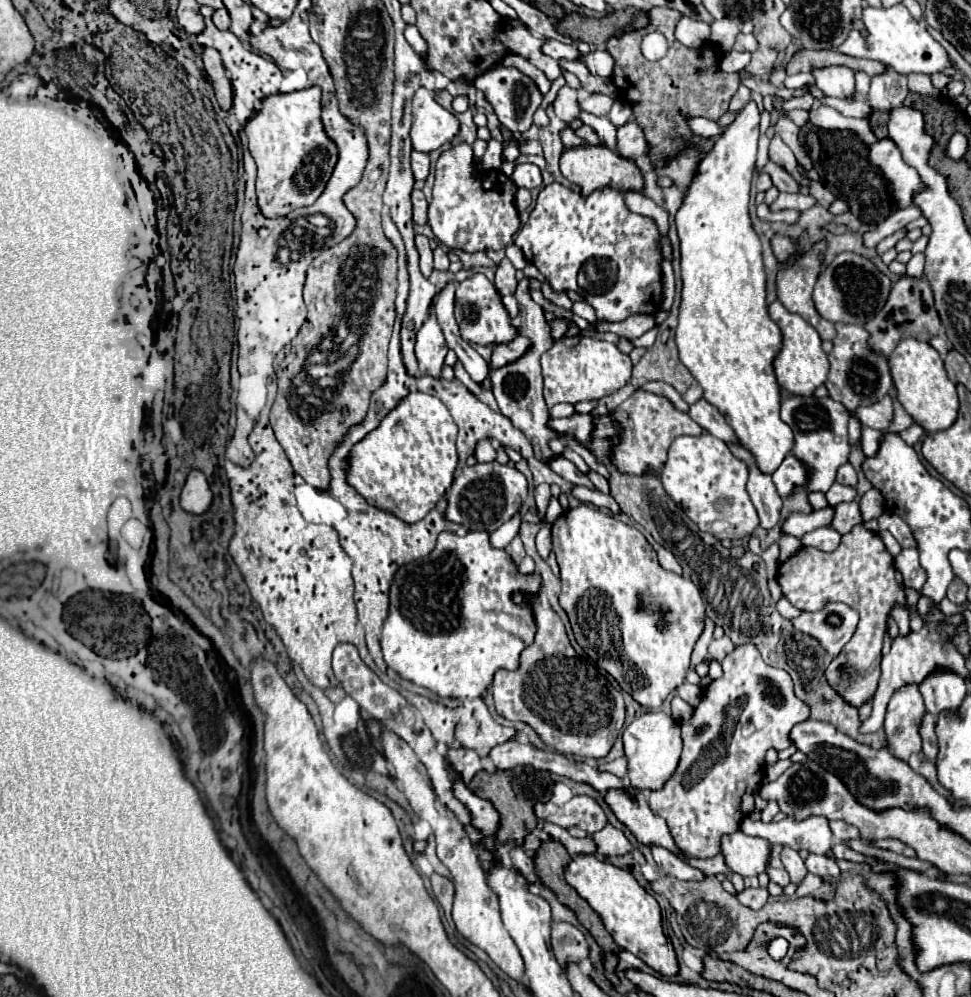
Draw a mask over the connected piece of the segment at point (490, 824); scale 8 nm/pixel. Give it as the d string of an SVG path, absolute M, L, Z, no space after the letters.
M451 773L455 779L455 787L453 793L455 797L465 803L473 815L473 823L475 827L479 827L485 833L485 845L487 849L493 849L493 841L495 841L495 831L499 825L499 813L495 811L495 807L491 807L491 803L487 803L485 799L479 799L475 793L471 793L467 789L467 785L459 779L459 773Z

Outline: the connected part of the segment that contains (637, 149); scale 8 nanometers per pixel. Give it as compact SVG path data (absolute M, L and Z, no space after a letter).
M627 121L623 127L617 129L617 153L619 155L627 159L635 159L647 153L647 149L649 145L647 145L645 133L637 121Z

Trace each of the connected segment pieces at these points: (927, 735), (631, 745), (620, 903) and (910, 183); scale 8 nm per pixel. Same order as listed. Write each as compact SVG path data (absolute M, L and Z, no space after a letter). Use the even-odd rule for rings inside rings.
M925 713L923 715L923 721L919 725L919 735L921 735L921 741L923 741L923 753L925 757L929 757L931 761L935 761L935 755L937 755L937 737L935 737L935 715L931 713Z
M649 711L637 717L623 731L623 745L627 757L627 775L631 779L631 787L635 789L659 789L663 783L675 773L679 755L681 755L681 731L679 723L667 717L663 711Z
M573 855L571 863L565 869L565 881L601 917L605 929L611 933L611 937L621 949L631 951L633 955L643 959L651 969L667 977L677 975L677 957L671 941L663 935L659 903L635 881L629 871L619 869L609 861L599 859L597 855Z
M889 137L869 145L869 151L871 151L871 163L877 165L883 171L883 175L893 183L893 195L899 207L901 209L909 207L911 195L923 189L923 183L917 171L903 163L897 145Z

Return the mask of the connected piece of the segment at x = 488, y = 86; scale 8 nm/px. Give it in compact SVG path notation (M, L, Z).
M493 67L491 71L485 71L483 75L479 75L479 79L475 79L475 87L485 93L485 99L495 109L495 115L499 117L501 125L509 131L519 131L519 133L531 127L533 113L543 99L535 81L515 67Z

